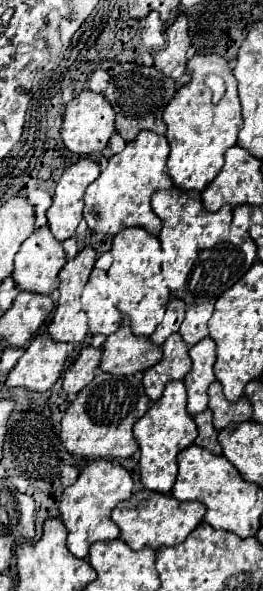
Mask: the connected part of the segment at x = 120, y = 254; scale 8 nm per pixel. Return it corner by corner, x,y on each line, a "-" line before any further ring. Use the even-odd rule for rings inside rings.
125,228
113,238
111,256
113,264
107,270
109,292
117,302
117,308
129,316
131,330
137,336
149,336
155,332
159,322
163,320
165,306
171,298
171,292
165,284
161,284
161,262
159,262
161,246
157,236
149,234
145,228

